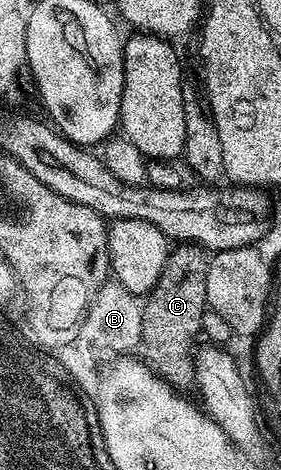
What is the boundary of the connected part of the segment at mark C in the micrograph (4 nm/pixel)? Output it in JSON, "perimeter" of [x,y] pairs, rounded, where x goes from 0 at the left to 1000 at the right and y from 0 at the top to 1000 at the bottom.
{"perimeter":[[[651,515],[612,526],[594,555],[555,596],[520,623],[509,649],[509,723],[527,770],[569,800],[616,821],[694,817],[687,738],[694,713],[719,709],[715,677],[737,653],[730,591],[737,589],[740,538],[690,515]]]}

